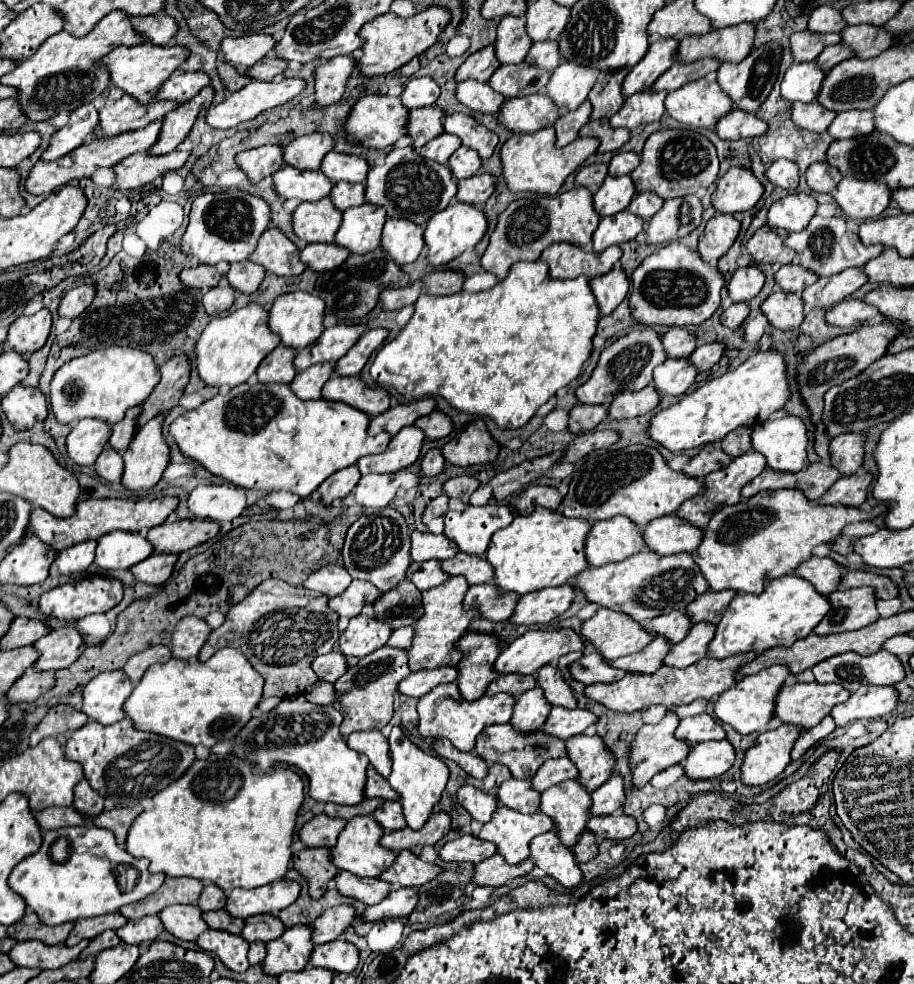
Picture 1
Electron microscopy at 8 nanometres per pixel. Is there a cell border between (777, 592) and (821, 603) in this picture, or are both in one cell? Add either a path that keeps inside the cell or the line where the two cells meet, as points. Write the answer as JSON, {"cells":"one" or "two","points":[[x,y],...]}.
{"cells":"one","points":[[811,610]]}

